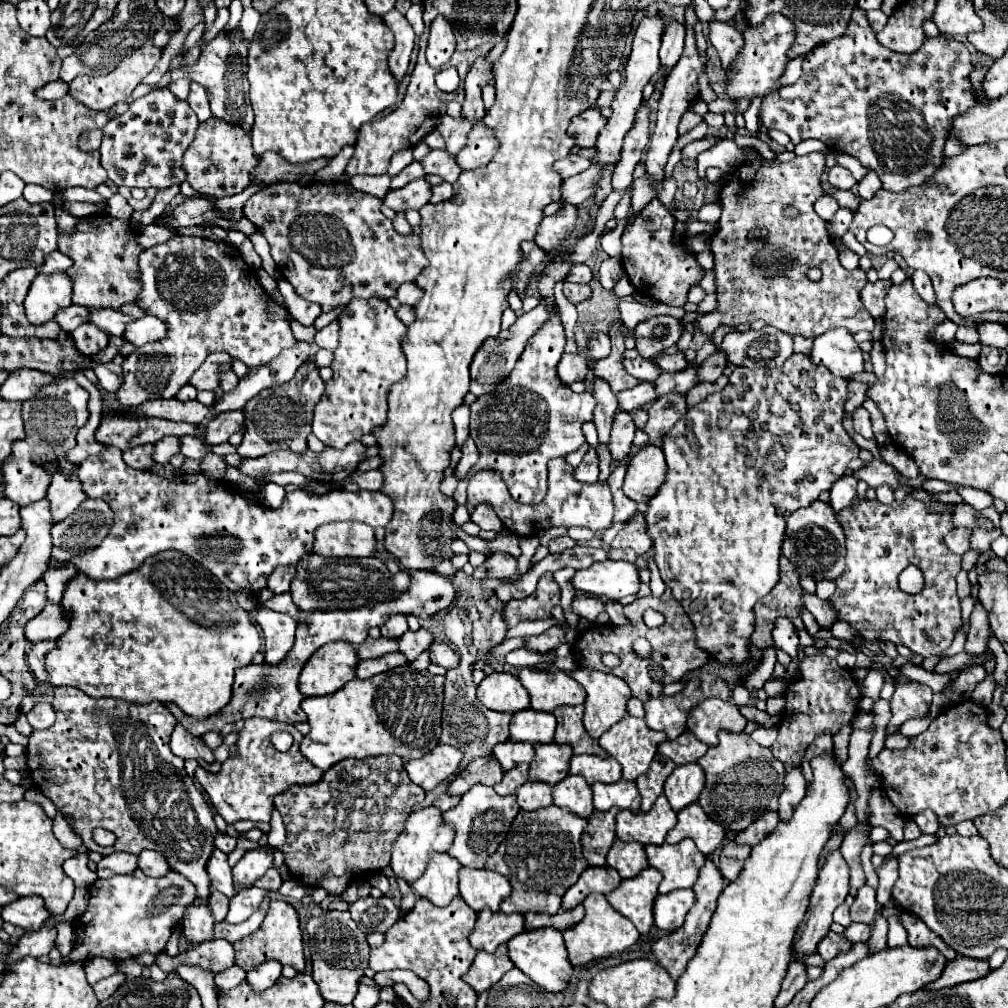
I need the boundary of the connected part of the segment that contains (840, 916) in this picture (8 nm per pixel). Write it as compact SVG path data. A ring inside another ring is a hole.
M848 895L844 903L834 911L834 921L836 921L836 923L840 923L842 927L848 927L848 925L852 923L852 921L850 921L850 913L848 913L848 909L850 909L852 901L854 901L854 897L852 897L852 895Z

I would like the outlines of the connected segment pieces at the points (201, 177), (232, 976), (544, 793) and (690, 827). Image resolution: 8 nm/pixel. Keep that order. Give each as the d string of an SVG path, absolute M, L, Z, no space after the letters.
M208 119L200 123L196 131L196 139L184 153L184 169L188 173L188 183L202 195L226 197L244 191L250 185L252 167L256 167L258 157L252 153L250 135L240 131L240 127L232 127L222 119Z
M234 965L234 967L228 967L216 975L216 987L218 989L232 989L232 987L240 985L242 979L246 979L246 971L242 967Z
M526 781L518 791L518 805L524 811L536 811L542 807L552 805L552 795L550 795L552 787L548 783L540 783L540 781Z
M692 803L692 805L684 807L678 813L678 823L668 833L666 843L678 843L678 841L682 841L686 837L692 839L696 843L696 847L704 855L710 855L714 849L718 849L724 843L726 831L722 829L720 823L712 821L704 813L704 809L700 807L700 803Z

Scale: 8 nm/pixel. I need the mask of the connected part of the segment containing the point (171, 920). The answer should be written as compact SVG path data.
M138 869L130 875L114 875L108 879L96 879L88 889L88 905L76 925L76 941L64 963L84 965L86 959L104 957L108 961L132 959L142 953L162 953L174 925L182 919L184 907L196 893L194 887L182 875L168 871L164 877L154 879Z

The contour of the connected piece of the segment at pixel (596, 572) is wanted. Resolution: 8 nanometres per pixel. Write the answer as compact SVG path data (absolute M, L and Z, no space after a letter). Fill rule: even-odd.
M600 561L588 569L576 571L572 577L574 591L590 595L606 595L610 599L622 599L630 593L638 593L640 579L638 567L628 561Z

